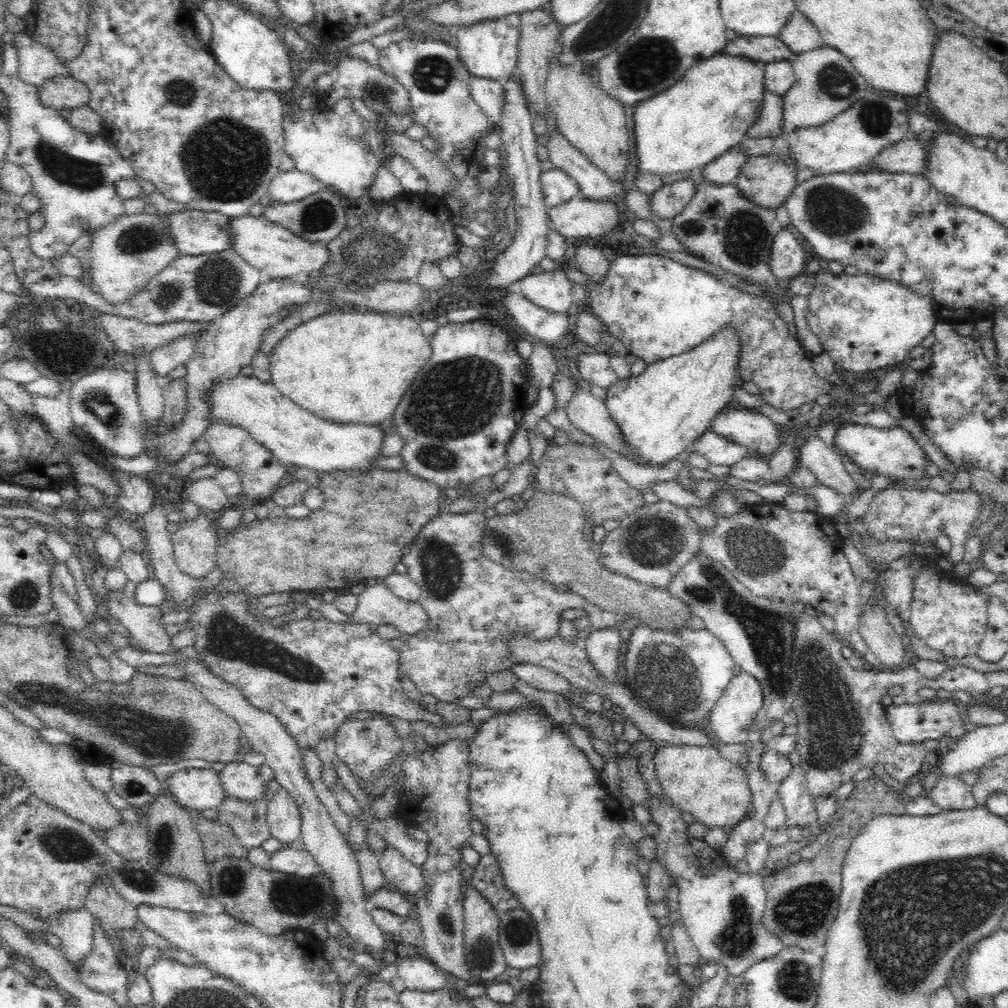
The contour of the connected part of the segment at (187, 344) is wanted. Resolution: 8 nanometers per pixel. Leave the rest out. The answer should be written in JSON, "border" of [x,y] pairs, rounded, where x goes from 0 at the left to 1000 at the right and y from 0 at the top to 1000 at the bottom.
{"border":[[[181,333],[181,335],[171,337],[169,341],[163,341],[149,350],[150,364],[160,380],[175,363],[184,362],[187,359],[192,349],[191,339],[195,335],[196,333]]]}

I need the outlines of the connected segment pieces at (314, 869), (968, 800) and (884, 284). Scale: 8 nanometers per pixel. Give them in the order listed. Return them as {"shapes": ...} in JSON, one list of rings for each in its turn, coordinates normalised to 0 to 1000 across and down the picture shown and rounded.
{"shapes":[[[[290,839],[280,840],[268,847],[266,860],[300,871],[313,869],[317,863],[316,857],[306,844],[301,840],[290,841]]],[[[950,771],[932,772],[921,791],[935,805],[960,804],[970,800],[964,789],[964,781]]],[[[813,268],[808,275],[808,288],[801,294],[801,323],[832,367],[858,370],[895,359],[930,321],[926,298],[892,280],[861,271],[826,272],[822,268]]]]}

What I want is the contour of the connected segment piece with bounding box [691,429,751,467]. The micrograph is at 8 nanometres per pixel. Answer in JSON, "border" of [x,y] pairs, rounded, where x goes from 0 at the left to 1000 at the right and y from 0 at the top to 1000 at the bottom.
{"border":[[[702,426],[695,431],[687,440],[686,445],[698,452],[704,460],[724,462],[734,458],[736,454],[744,452],[743,444],[726,438]]]}

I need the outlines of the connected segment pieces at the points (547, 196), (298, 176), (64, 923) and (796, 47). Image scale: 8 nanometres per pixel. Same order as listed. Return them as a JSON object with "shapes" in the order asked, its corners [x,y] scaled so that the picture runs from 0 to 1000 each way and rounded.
{"shapes":[[[[552,167],[538,171],[536,182],[542,206],[564,200],[568,195],[573,194],[575,189],[574,184],[565,174],[562,173],[560,169]]],[[[298,169],[277,171],[266,185],[266,194],[269,199],[289,202],[317,190],[322,187],[310,173],[300,172]]],[[[84,901],[79,903],[62,903],[60,907],[52,909],[45,913],[48,917],[48,925],[56,928],[62,933],[62,938],[58,940],[59,943],[65,949],[65,952],[73,959],[79,959],[85,948],[91,944],[93,934],[93,915],[94,911]]],[[[792,9],[786,11],[781,23],[774,30],[773,37],[788,55],[816,45],[815,37],[808,23]]]]}

